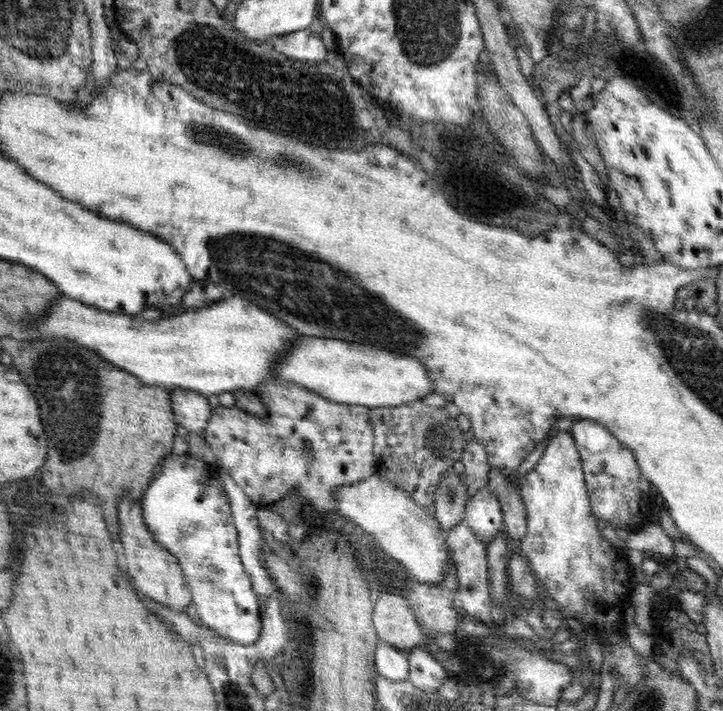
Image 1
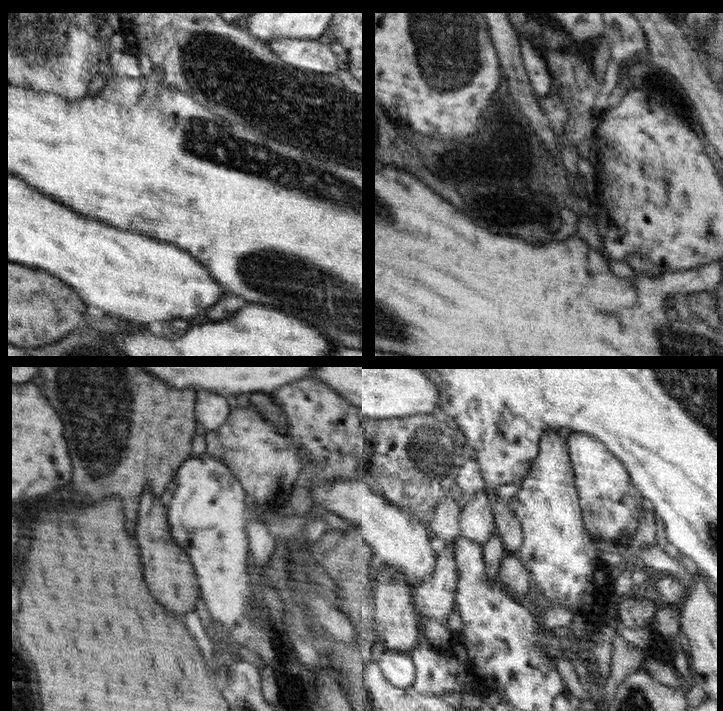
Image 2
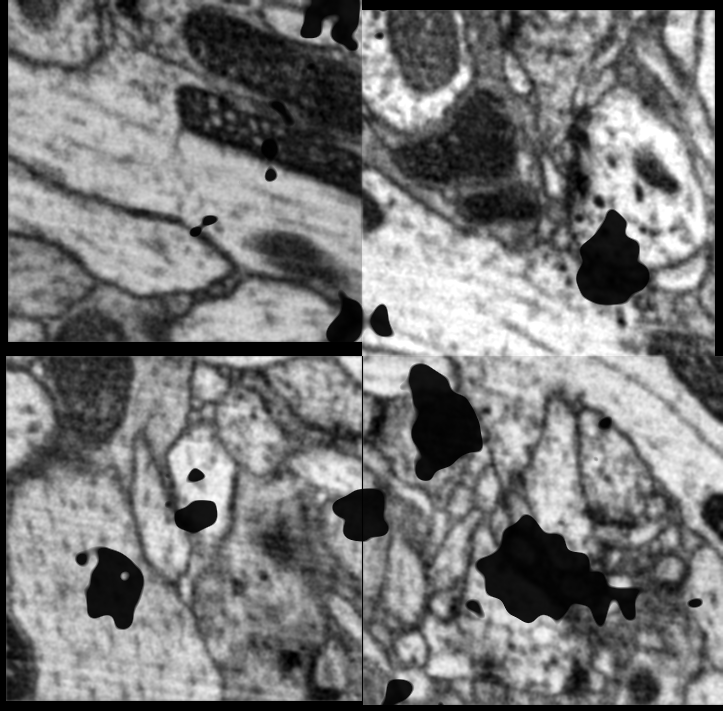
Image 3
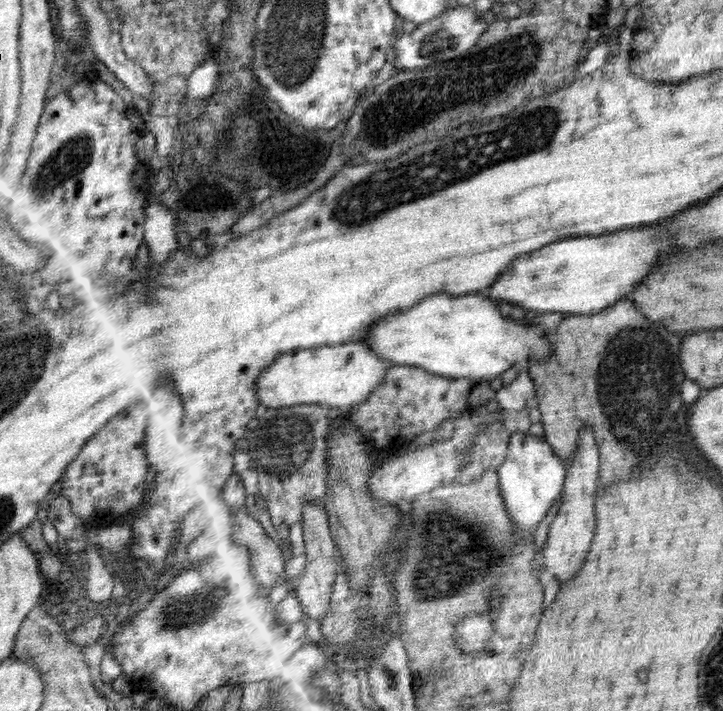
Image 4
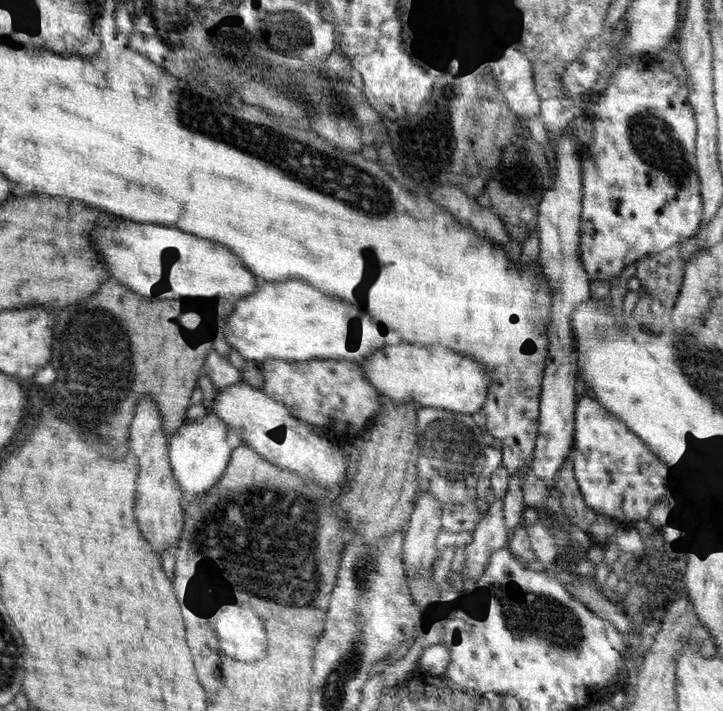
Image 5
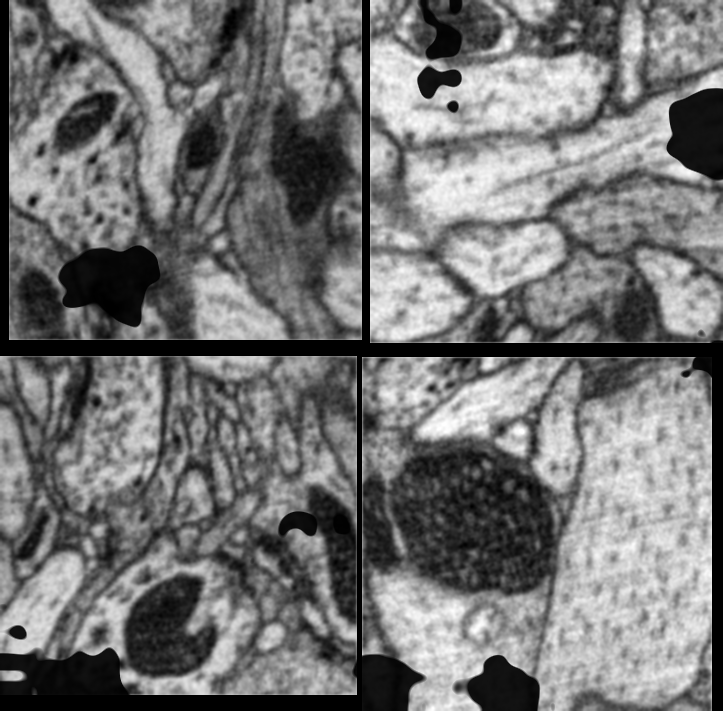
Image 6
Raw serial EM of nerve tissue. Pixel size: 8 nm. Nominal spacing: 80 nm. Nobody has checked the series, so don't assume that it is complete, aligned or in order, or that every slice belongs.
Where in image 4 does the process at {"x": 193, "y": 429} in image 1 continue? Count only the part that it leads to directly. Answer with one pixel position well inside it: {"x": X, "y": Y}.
{"x": 513, "y": 398}

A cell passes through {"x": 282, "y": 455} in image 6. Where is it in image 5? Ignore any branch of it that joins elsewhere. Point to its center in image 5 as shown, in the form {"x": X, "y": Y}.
{"x": 425, "y": 526}

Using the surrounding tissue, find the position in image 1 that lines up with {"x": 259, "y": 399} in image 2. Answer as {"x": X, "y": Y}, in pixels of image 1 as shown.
{"x": 244, "y": 399}

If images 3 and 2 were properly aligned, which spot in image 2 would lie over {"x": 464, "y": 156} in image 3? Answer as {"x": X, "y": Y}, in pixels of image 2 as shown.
{"x": 485, "y": 158}

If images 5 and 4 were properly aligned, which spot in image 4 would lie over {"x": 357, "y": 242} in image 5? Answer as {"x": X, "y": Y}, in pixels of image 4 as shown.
{"x": 375, "y": 249}

